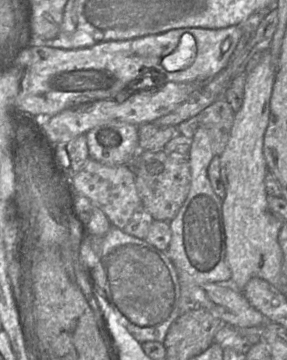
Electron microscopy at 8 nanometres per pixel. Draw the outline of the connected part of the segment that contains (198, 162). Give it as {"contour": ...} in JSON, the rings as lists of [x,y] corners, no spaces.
{"contour":[[[199,125],[187,155],[191,170],[190,190],[179,212],[170,221],[172,239],[166,251],[178,272],[182,312],[195,308],[188,297],[189,286],[216,282],[231,284],[231,270],[226,256],[222,200],[214,192],[207,174],[213,157],[210,134],[206,128]]]}

